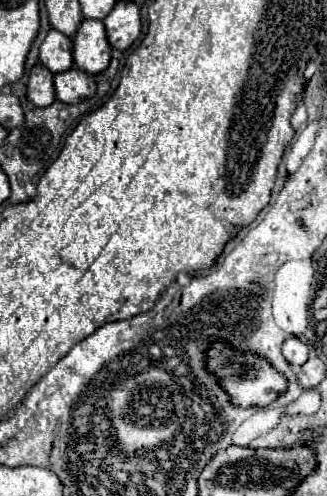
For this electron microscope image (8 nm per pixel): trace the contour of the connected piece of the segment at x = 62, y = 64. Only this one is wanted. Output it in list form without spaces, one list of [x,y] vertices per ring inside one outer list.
[[[51,30],[41,44],[39,60],[53,74],[69,70],[73,66],[73,40],[69,36],[63,36],[59,30]]]

